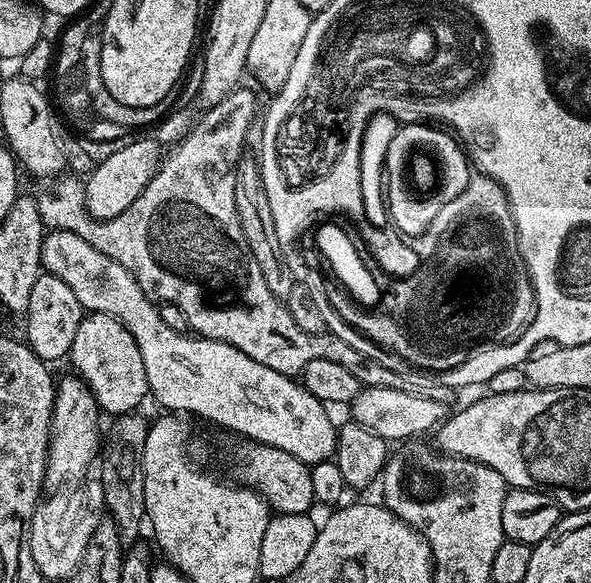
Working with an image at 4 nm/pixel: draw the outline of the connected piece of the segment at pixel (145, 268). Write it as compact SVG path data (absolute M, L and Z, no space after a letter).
M237 88L229 92L225 98L218 100L218 104L207 107L203 111L204 115L200 119L191 123L190 129L179 142L175 143L172 155L168 159L159 163L156 174L150 180L150 184L146 184L146 188L142 192L142 196L138 196L138 200L134 200L134 204L130 204L130 208L126 208L126 212L122 212L113 218L91 218L86 208L86 196L84 195L84 182L77 175L71 172L61 172L53 177L45 178L39 183L40 187L34 191L34 197L38 204L38 212L40 218L44 221L45 227L53 230L65 230L66 232L74 232L74 236L82 236L82 240L86 240L86 244L94 244L94 248L98 248L98 252L106 252L106 256L110 256L110 260L118 260L118 264L122 264L122 268L126 268L126 272L130 272L130 276L134 276L134 280L138 280L138 284L142 288L142 292L147 294L149 298L157 303L168 303L177 305L182 308L182 312L186 316L189 327L201 338L213 338L219 342L230 344L234 348L238 348L242 352L246 352L246 356L250 356L250 360L258 360L258 364L266 364L266 368L274 368L274 372L282 372L289 376L296 376L304 369L304 365L310 360L334 360L338 364L342 364L346 368L350 368L354 372L354 376L365 387L369 386L385 386L386 388L405 389L405 379L393 372L391 369L384 368L382 364L373 358L364 357L349 344L338 339L331 332L322 334L311 334L310 332L302 332L302 328L298 328L298 324L294 324L294 316L290 316L287 305L281 299L276 298L270 292L269 285L262 274L258 262L254 258L254 253L247 244L246 236L243 235L242 224L239 223L238 210L235 208L234 200L234 182L235 182L235 166L238 164L239 153L242 152L242 142L245 139L246 130L250 126L253 117L258 114L256 108L256 98L250 91L245 88Z

